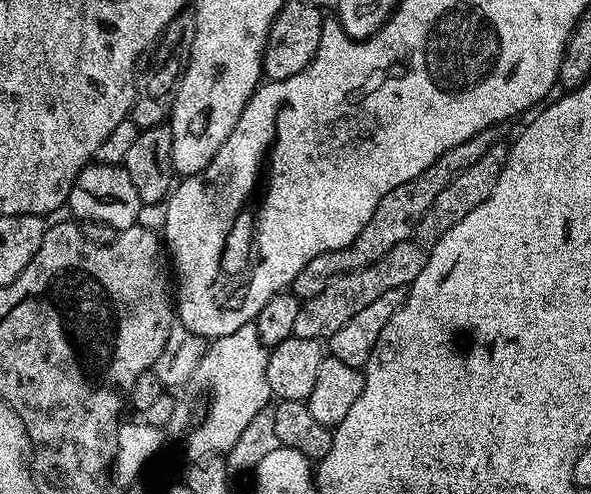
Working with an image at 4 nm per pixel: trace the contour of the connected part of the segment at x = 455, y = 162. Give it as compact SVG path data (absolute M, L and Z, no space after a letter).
M496 127L482 130L478 135L466 139L466 143L458 143L450 147L450 151L446 151L433 165L426 167L422 175L410 179L410 183L402 183L402 187L394 187L394 191L390 191L390 195L386 195L382 203L378 203L370 223L366 223L358 239L354 239L354 243L338 251L326 251L322 255L314 255L314 259L310 259L310 263L306 263L306 267L302 267L302 271L298 271L298 275L292 280L291 293L300 298L301 302L309 301L314 295L326 291L326 287L335 277L373 265L375 261L386 255L386 251L390 251L390 247L403 241L413 240L418 223L426 215L426 211L430 211L434 199L438 199L438 195L442 195L442 191L446 191L446 187L450 187L453 179L462 171L466 171L466 167L474 167L474 163L478 163L478 159L482 159L482 155L486 155L486 151L490 151L490 147L501 140L500 131Z

